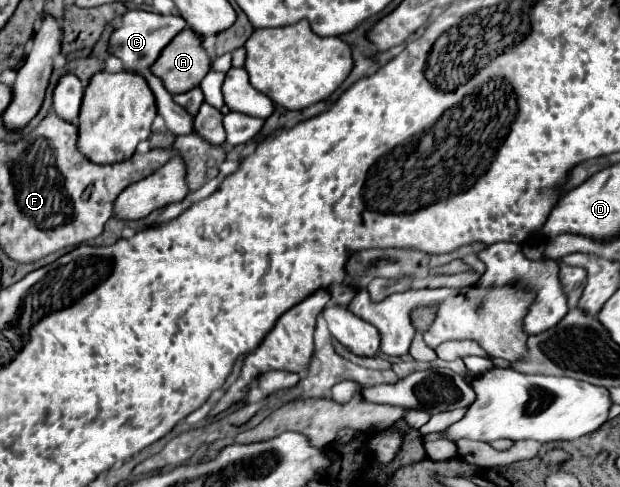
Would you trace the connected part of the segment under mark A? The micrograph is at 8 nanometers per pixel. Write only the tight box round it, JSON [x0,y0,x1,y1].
[152,29,212,95]

